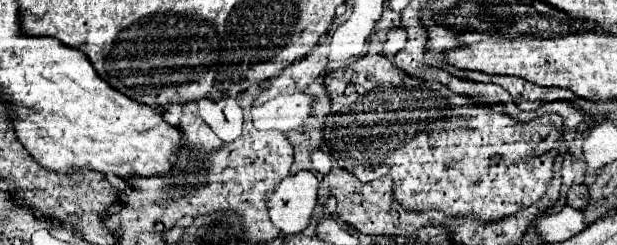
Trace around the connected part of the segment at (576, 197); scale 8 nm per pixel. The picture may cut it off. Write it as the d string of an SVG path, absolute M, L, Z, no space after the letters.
M583 184L571 186L571 190L569 190L569 194L567 194L567 204L581 210L581 208L587 204L587 198L589 198L587 186L583 186Z

